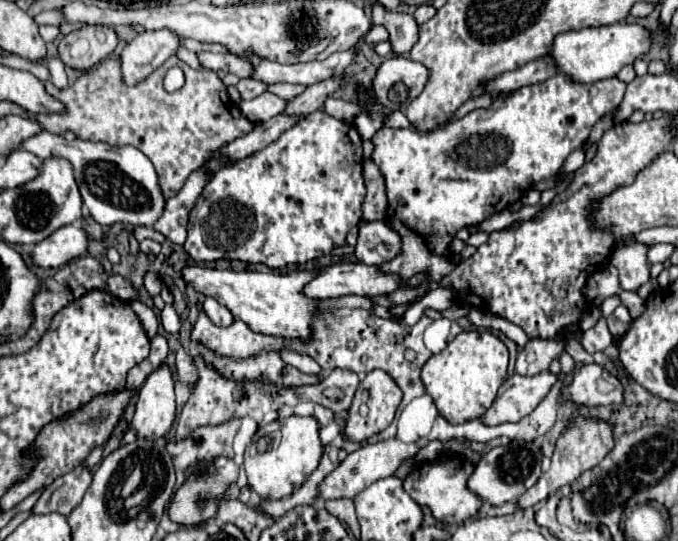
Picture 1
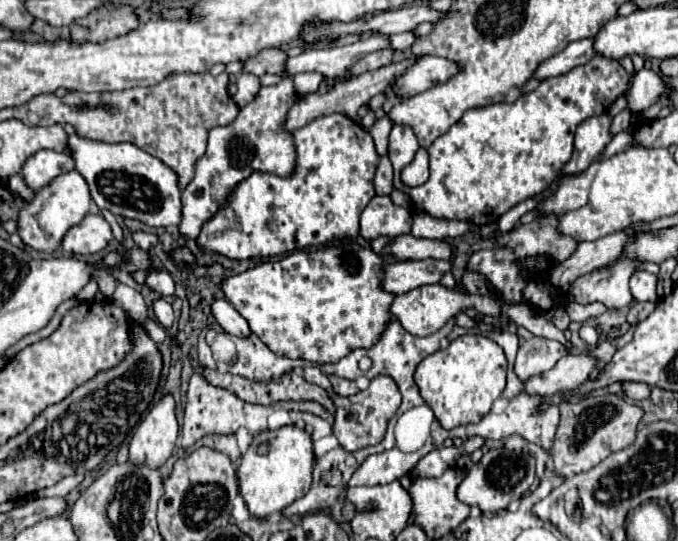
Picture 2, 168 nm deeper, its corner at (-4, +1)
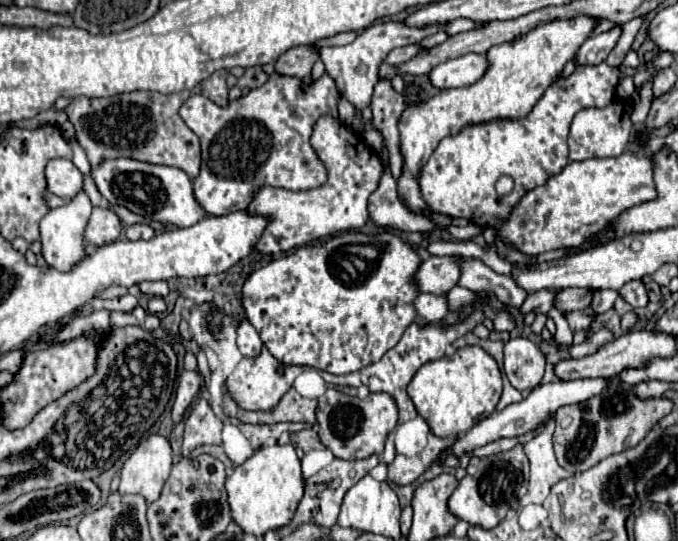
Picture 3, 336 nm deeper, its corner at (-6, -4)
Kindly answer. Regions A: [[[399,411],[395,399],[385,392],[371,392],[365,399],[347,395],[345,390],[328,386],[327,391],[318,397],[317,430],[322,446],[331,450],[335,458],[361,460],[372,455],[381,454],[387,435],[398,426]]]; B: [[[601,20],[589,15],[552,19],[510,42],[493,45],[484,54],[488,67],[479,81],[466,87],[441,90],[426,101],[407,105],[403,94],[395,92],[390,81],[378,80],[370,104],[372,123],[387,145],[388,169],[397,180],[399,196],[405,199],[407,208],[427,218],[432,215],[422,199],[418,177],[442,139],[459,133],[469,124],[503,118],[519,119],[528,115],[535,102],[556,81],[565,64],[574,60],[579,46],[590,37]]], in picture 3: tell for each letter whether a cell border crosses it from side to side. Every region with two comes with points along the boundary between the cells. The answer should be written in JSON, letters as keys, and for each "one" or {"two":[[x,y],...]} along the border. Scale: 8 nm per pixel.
{"A":"one","B":{"two":[[407,105],[402,110],[397,121],[399,150],[403,162],[398,180]]}}

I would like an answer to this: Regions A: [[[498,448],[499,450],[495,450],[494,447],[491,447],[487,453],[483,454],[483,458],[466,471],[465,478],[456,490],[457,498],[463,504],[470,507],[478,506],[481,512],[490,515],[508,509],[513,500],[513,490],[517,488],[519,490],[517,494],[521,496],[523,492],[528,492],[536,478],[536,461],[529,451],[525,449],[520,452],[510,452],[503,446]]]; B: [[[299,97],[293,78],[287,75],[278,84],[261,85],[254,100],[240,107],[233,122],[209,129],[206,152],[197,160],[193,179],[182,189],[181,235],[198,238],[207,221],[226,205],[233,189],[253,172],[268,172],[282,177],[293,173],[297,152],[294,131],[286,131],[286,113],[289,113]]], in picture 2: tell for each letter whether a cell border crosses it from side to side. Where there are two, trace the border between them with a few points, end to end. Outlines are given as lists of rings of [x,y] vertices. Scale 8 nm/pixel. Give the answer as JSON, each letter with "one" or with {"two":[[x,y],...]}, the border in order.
{"A":"one","B":"one"}

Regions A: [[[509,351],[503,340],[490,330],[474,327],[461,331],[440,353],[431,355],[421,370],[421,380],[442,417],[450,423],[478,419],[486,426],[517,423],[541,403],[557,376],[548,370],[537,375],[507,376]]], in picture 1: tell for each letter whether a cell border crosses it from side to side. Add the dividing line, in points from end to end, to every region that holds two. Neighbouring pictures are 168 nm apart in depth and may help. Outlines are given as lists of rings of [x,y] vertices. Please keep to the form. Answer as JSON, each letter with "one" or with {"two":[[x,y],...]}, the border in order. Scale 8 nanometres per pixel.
{"A":{"two":[[506,375],[498,387],[496,397],[490,406],[477,418]]}}

